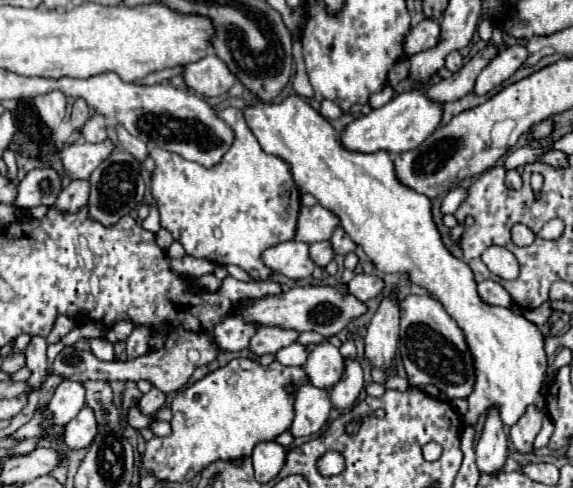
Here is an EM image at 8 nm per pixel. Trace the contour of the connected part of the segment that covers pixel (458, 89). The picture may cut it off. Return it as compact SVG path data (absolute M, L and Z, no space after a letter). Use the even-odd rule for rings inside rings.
M489 44L471 62L467 62L457 74L433 84L427 90L427 98L431 102L437 102L437 104L447 104L447 102L455 102L455 100L467 96L473 90L473 86L475 86L475 78L489 64L489 60L495 54L497 54L497 48L493 48L493 44Z

